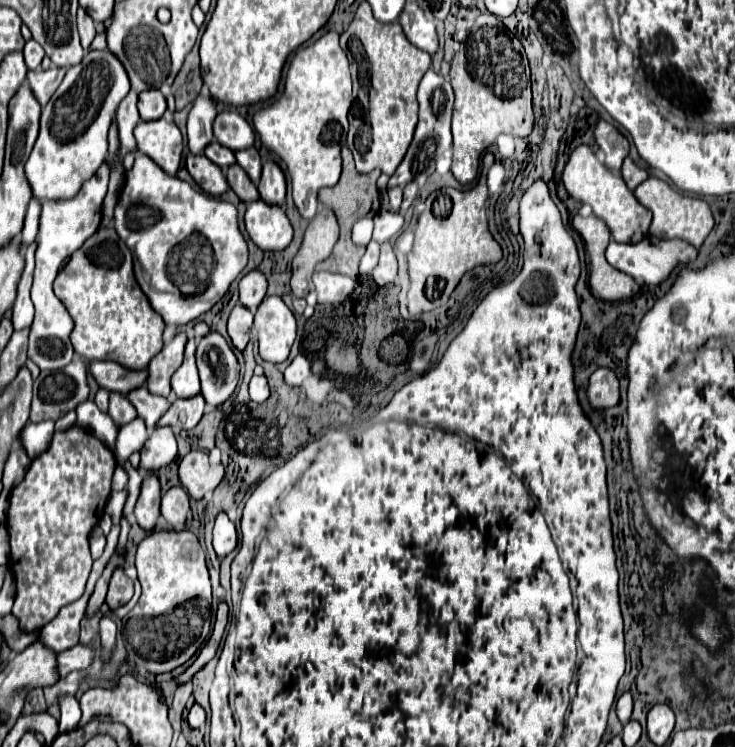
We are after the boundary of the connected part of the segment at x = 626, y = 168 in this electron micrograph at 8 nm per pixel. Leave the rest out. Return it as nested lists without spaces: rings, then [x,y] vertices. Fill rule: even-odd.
[[[626,157],[626,159],[624,159],[624,165],[622,165],[622,177],[624,177],[628,189],[634,191],[634,189],[648,177],[648,173],[646,173],[644,169],[640,169],[630,157]]]

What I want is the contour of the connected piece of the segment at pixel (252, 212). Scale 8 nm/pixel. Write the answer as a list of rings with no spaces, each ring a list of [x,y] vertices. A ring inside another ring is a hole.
[[[264,201],[248,203],[244,225],[248,237],[262,251],[280,251],[286,249],[292,241],[292,225],[282,207],[266,205]]]

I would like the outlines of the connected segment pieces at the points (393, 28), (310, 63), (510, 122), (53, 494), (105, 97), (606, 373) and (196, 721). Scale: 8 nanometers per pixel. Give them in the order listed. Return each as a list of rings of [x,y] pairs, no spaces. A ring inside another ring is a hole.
[[[366,1],[360,3],[348,31],[360,39],[366,59],[370,63],[370,93],[368,93],[368,103],[364,103],[362,109],[366,109],[366,121],[372,129],[372,145],[366,153],[364,153],[364,143],[348,143],[348,147],[354,155],[356,169],[360,173],[370,173],[372,169],[380,169],[382,173],[392,175],[398,163],[404,159],[410,139],[414,135],[414,127],[418,121],[416,89],[418,89],[418,79],[422,79],[422,75],[430,67],[430,55],[414,47],[406,39],[398,21],[394,23],[376,21]]]
[[[330,31],[312,45],[294,53],[284,93],[272,105],[260,109],[252,117],[252,125],[262,145],[278,155],[288,169],[292,183],[292,199],[304,219],[316,215],[318,191],[332,187],[340,179],[340,149],[346,143],[348,111],[352,105],[352,79],[346,53],[338,45],[338,33]]]
[[[490,27],[490,31],[468,31],[466,41],[454,53],[450,67],[450,85],[454,87],[455,103],[452,115],[453,157],[452,175],[460,183],[470,183],[478,175],[482,153],[496,141],[498,135],[510,133],[516,137],[530,135],[534,127],[532,115],[532,91],[530,87],[530,63],[522,41],[506,27]]]
[[[74,425],[68,431],[54,433],[50,447],[30,463],[22,483],[18,483],[12,489],[6,521],[12,547],[8,565],[16,579],[16,599],[12,615],[18,617],[24,631],[42,629],[48,621],[52,621],[58,615],[58,611],[64,605],[84,595],[86,581],[92,569],[88,533],[102,517],[106,499],[110,495],[114,469],[116,469],[114,453],[100,439],[86,433],[82,427]]]
[[[110,51],[86,53],[82,63],[68,69],[50,103],[42,109],[40,135],[24,167],[34,199],[72,199],[82,183],[96,173],[108,155],[108,127],[128,91],[128,75]]]
[[[602,367],[598,371],[592,373],[588,389],[586,389],[586,397],[592,409],[608,409],[618,405],[620,401],[620,393],[618,393],[618,377],[614,371]]]
[[[195,703],[189,710],[187,720],[192,728],[199,729],[205,725],[206,717],[205,710],[198,703]]]

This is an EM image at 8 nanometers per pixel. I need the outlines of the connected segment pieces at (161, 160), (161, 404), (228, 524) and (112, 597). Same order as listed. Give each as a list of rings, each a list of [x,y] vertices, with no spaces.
[[[172,119],[140,121],[134,129],[134,137],[140,153],[148,155],[166,173],[176,175],[182,155],[182,133]]]
[[[136,387],[134,391],[130,391],[126,395],[126,399],[134,405],[134,409],[138,411],[138,417],[146,423],[148,433],[154,431],[156,421],[164,415],[164,411],[170,407],[170,401],[158,395],[152,395],[146,387]]]
[[[220,513],[216,517],[216,527],[214,527],[214,550],[218,557],[226,557],[234,551],[238,544],[238,536],[234,523],[228,519],[226,513]]]
[[[116,569],[114,575],[112,575],[112,581],[110,581],[110,589],[108,589],[108,595],[106,595],[106,603],[108,607],[114,611],[122,605],[126,605],[134,595],[134,587],[132,587],[132,579],[128,579],[122,569]]]

